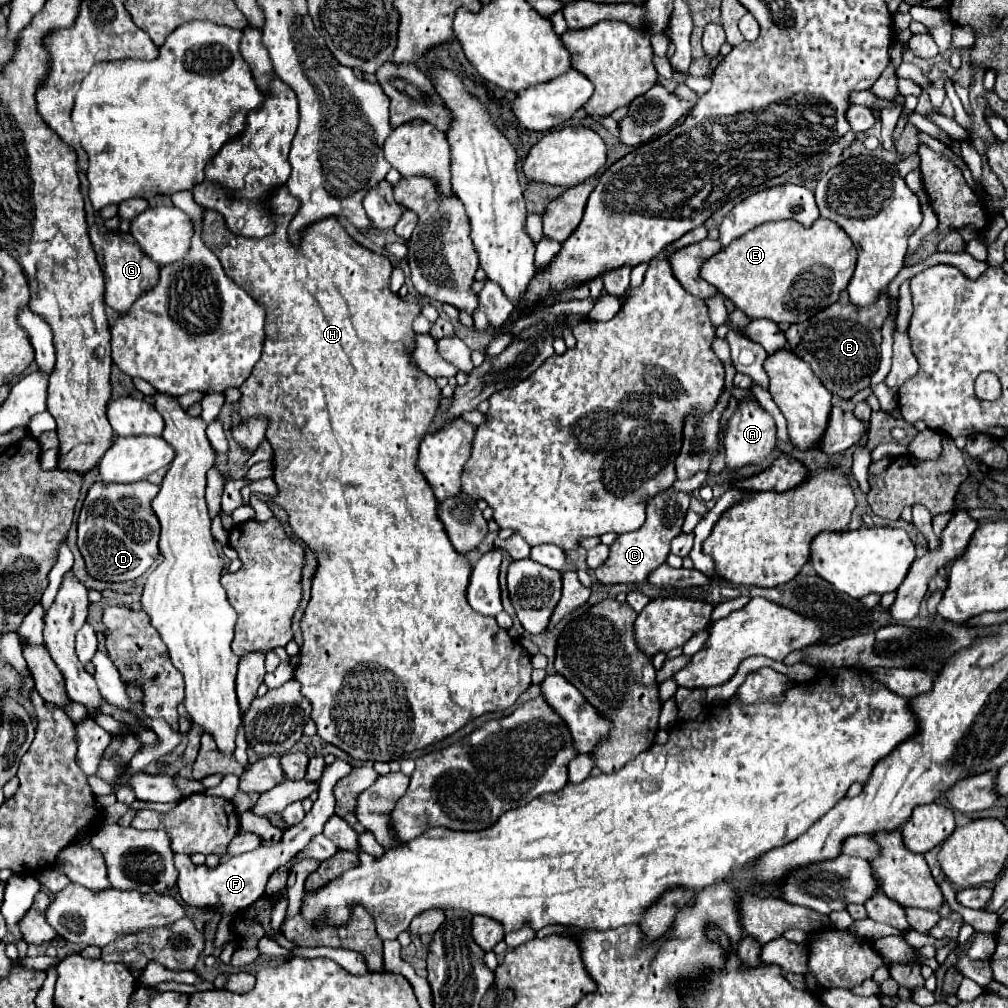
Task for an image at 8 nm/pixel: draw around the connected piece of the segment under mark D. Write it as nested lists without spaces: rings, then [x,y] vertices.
[[[98,481],[90,487],[78,519],[78,547],[80,547],[80,553],[84,555],[90,577],[98,581],[108,581],[108,583],[134,581],[152,567],[152,563],[158,557],[158,537],[160,537],[158,517],[150,507],[156,493],[158,493],[158,485],[148,481],[136,481],[128,485]]]

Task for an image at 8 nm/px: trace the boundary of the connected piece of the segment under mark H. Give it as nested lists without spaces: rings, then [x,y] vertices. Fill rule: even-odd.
[[[280,187],[280,189],[276,189],[276,191],[272,193],[272,197],[270,197],[268,203],[270,203],[272,219],[274,219],[274,223],[276,223],[276,231],[274,231],[272,235],[264,237],[264,239],[248,239],[248,237],[236,237],[236,235],[230,235],[228,227],[224,225],[224,219],[220,217],[220,213],[214,213],[214,211],[206,211],[206,215],[204,215],[204,223],[202,223],[202,233],[204,233],[204,241],[206,241],[206,245],[208,245],[208,247],[218,255],[218,259],[220,259],[220,263],[222,263],[226,275],[232,277],[232,279],[236,281],[238,287],[242,287],[248,295],[252,295],[252,297],[254,297],[260,305],[264,305],[264,309],[266,309],[266,341],[264,341],[264,353],[262,353],[262,357],[260,357],[260,361],[256,363],[256,367],[254,367],[252,375],[248,377],[248,381],[240,387],[240,389],[242,389],[242,399],[238,401],[238,413],[240,413],[242,419],[248,419],[250,415],[264,415],[264,417],[268,417],[266,439],[268,439],[268,441],[272,443],[272,447],[274,447],[274,481],[276,481],[276,485],[278,485],[278,489],[280,489],[280,493],[274,497],[274,503],[278,503],[280,507],[284,507],[284,509],[288,511],[288,515],[290,515],[290,525],[292,525],[294,533],[296,533],[296,535],[298,535],[298,537],[300,537],[308,547],[312,547],[312,549],[318,553],[318,561],[320,561],[318,573],[316,573],[316,577],[314,577],[314,581],[312,581],[312,599],[310,599],[310,605],[308,605],[308,609],[306,609],[306,613],[304,613],[304,619],[300,621],[300,627],[302,627],[302,631],[304,631],[304,643],[302,643],[302,649],[300,649],[302,659],[300,659],[300,665],[296,667],[294,679],[302,683],[302,693],[304,693],[304,697],[308,697],[308,701],[312,703],[312,719],[314,719],[314,723],[318,725],[318,735],[320,735],[326,743],[332,743],[332,745],[340,747],[340,749],[346,751],[352,759],[360,759],[360,761],[398,761],[398,759],[402,759],[404,755],[408,755],[408,753],[412,753],[412,751],[416,751],[416,749],[424,749],[424,747],[428,747],[428,745],[432,745],[432,743],[436,743],[436,741],[442,741],[442,739],[450,737],[452,733],[456,733],[458,729],[462,729],[468,721],[472,721],[472,719],[476,719],[476,717],[480,717],[480,715],[484,715],[484,713],[504,711],[504,709],[512,707],[512,705],[516,703],[516,699],[518,699],[518,697],[520,697],[528,687],[530,687],[530,673],[532,673],[530,655],[528,655],[528,651],[526,651],[520,643],[516,643],[516,641],[508,635],[506,629],[498,627],[498,623],[496,623],[494,617],[478,615],[478,613],[468,605],[468,601],[466,601],[466,587],[468,587],[468,581],[470,581],[472,565],[470,565],[470,561],[468,561],[464,555],[460,555],[460,553],[456,553],[456,549],[452,549],[452,543],[448,541],[448,535],[444,533],[444,525],[440,525],[440,519],[436,517],[438,501],[436,501],[436,497],[434,497],[430,485],[428,485],[426,479],[422,477],[422,473],[416,469],[418,445],[420,445],[422,437],[426,435],[426,429],[428,429],[428,425],[432,423],[432,417],[434,417],[434,413],[436,413],[436,409],[438,409],[438,401],[440,401],[440,397],[442,397],[442,395],[440,395],[440,389],[438,389],[438,385],[436,385],[436,381],[434,381],[432,377],[428,377],[426,373],[422,373],[418,367],[414,367],[414,365],[410,363],[410,359],[408,359],[408,357],[410,357],[412,343],[414,343],[412,321],[420,315],[420,307],[418,307],[416,303],[402,301],[398,295],[394,295],[394,293],[388,289],[388,285],[390,285],[390,273],[392,273],[392,265],[390,265],[390,261],[388,261],[386,257],[382,257],[382,255],[376,255],[376,253],[372,253],[372,251],[360,247],[360,245],[358,245],[358,243],[356,243],[356,241],[354,241],[354,239],[352,239],[352,237],[342,229],[342,225],[338,225],[336,219],[324,219],[324,221],[318,221],[318,223],[310,225],[310,227],[304,231],[300,245],[298,245],[298,247],[292,247],[290,241],[288,241],[286,229],[288,229],[292,217],[296,215],[298,201],[288,193],[286,187]],[[372,693],[382,693],[382,695],[384,695],[384,703],[382,703],[380,699],[374,699]],[[362,695],[370,695],[370,699],[364,703],[364,701],[360,699]],[[370,703],[376,703],[376,705],[380,703],[380,705],[382,705],[382,707],[380,707],[382,713],[378,715],[378,719],[368,715],[370,711],[366,711],[366,705],[370,707]]]

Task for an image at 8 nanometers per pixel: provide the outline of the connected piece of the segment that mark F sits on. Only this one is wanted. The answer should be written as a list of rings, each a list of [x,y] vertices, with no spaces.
[[[336,759],[332,765],[328,765],[324,769],[322,779],[320,779],[322,785],[318,791],[318,801],[314,803],[312,811],[306,813],[306,817],[300,823],[286,829],[280,843],[276,843],[276,845],[258,847],[258,849],[254,849],[250,853],[242,853],[238,857],[224,857],[220,861],[220,865],[214,869],[208,869],[206,865],[194,865],[190,855],[174,855],[174,865],[178,869],[178,883],[176,885],[178,885],[178,891],[180,891],[180,897],[184,899],[184,903],[190,907],[198,907],[202,911],[204,909],[218,911],[220,915],[232,915],[232,913],[242,911],[248,905],[256,903],[262,897],[262,893],[266,891],[266,883],[268,883],[270,875],[280,865],[286,865],[290,859],[294,859],[310,843],[312,837],[322,833],[326,821],[334,815],[336,801],[332,797],[332,789],[336,785],[336,781],[350,771],[352,771],[352,767],[342,759]]]

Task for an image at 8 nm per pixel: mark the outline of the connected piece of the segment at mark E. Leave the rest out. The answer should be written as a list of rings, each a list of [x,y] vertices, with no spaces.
[[[818,219],[812,227],[802,227],[796,221],[776,221],[764,223],[756,229],[748,231],[744,237],[738,237],[728,247],[722,247],[720,253],[706,259],[700,267],[700,277],[714,285],[726,299],[730,299],[736,309],[740,309],[746,317],[756,319],[764,317],[774,323],[802,323],[816,315],[818,311],[830,307],[838,301],[840,291],[844,291],[850,283],[856,265],[856,247],[850,237],[828,219]]]

